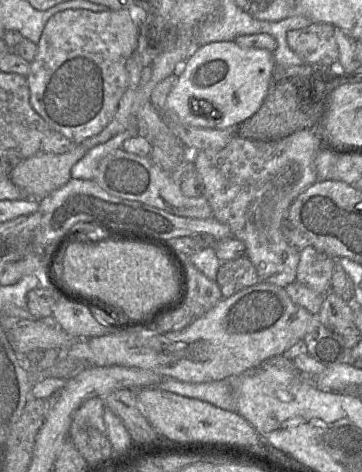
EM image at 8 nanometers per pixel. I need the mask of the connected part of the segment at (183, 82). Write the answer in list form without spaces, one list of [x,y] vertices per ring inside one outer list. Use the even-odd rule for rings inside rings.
[[[234,41],[214,42],[200,46],[197,49],[197,51],[191,57],[189,57],[176,71],[175,74],[177,75],[177,82],[166,98],[166,101],[164,103],[164,114],[175,114],[182,123],[192,127],[212,128],[212,129],[235,129],[243,121],[250,118],[260,108],[263,100],[267,95],[275,65],[276,63],[274,60],[273,52],[265,49],[241,47],[238,44],[236,44]],[[198,103],[200,103],[200,105],[208,104],[209,109],[203,110],[201,107],[199,107]]]

